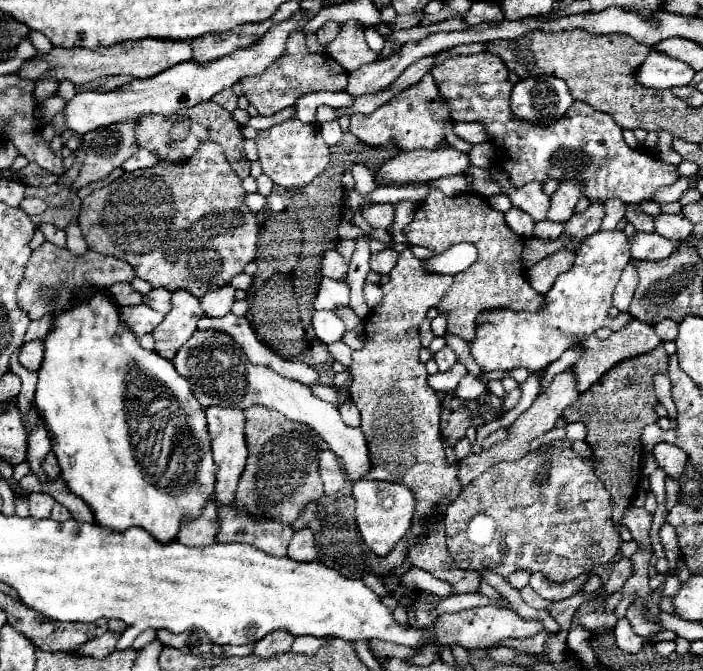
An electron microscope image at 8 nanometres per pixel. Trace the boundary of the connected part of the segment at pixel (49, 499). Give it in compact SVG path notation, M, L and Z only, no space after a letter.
M30 493L30 497L28 497L28 501L30 501L30 515L32 517L50 517L50 511L52 511L52 507L54 507L54 497L52 495L48 495L48 493Z

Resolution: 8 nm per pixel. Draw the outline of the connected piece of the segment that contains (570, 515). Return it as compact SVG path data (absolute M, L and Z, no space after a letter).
M554 441L546 453L528 453L518 461L492 465L484 475L462 487L460 495L444 513L446 545L454 563L478 573L494 571L502 577L518 569L542 573L548 581L562 583L590 573L596 565L612 561L622 545L620 533L612 521L610 493L596 477L594 465L570 449L570 441Z

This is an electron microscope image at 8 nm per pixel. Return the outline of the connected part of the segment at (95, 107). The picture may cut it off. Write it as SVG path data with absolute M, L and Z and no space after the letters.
M304 9L296 11L284 23L278 23L266 35L262 35L254 45L248 45L244 49L236 49L230 55L224 55L220 59L214 59L208 63L192 63L192 59L190 59L190 61L184 61L184 63L168 69L168 71L162 71L156 77L134 79L132 83L122 85L110 93L98 93L98 91L76 93L74 99L68 101L64 111L62 111L64 123L70 131L84 135L84 133L94 131L98 127L108 127L108 125L124 121L124 119L134 119L134 117L150 115L150 113L172 115L172 113L178 113L186 107L194 107L202 101L210 101L218 91L232 87L242 77L260 75L266 67L270 67L284 53L286 39L294 31L296 23L304 21L306 15L308 15L308 11L304 11Z

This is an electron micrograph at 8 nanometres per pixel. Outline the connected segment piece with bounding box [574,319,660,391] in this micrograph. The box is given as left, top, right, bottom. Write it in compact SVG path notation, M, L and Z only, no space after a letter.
M632 319L626 327L622 327L620 331L612 333L608 339L598 339L596 335L588 335L580 341L584 347L586 347L586 353L576 361L574 365L574 371L578 375L578 391L586 391L592 383L596 383L610 367L614 367L616 363L620 363L622 359L628 359L628 357L634 357L634 355L642 355L642 353L648 353L652 351L660 339L658 335L654 333L652 327L648 327L648 323L642 323L638 319Z

